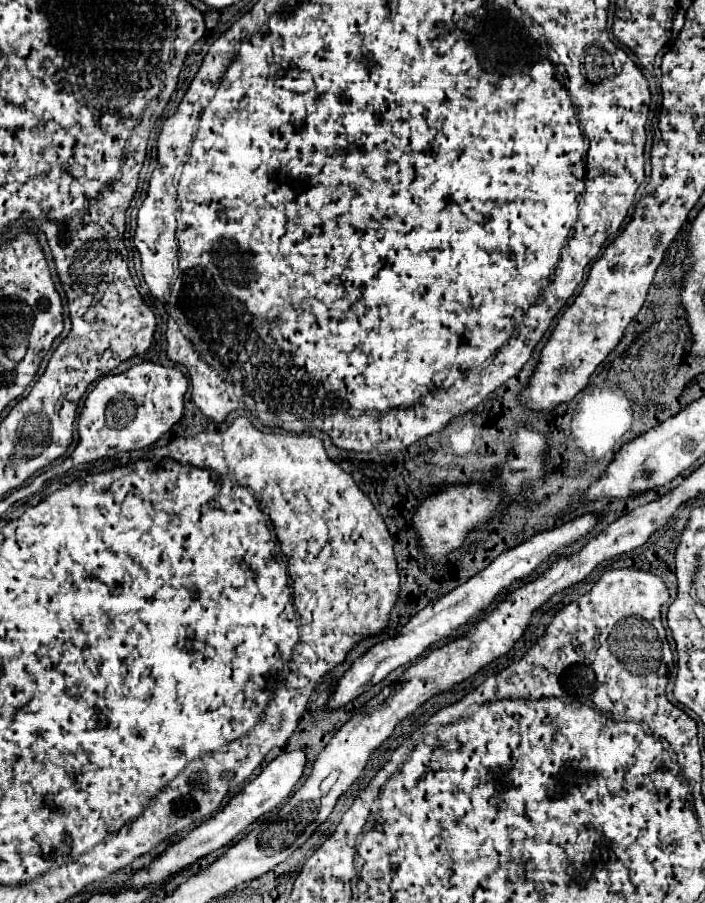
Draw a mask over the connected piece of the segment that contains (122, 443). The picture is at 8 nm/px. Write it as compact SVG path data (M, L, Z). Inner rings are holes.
M141 362L123 374L105 376L91 390L81 410L77 426L79 444L71 462L83 464L111 458L115 452L131 452L151 446L181 420L187 384L189 382L179 368L165 368L153 362Z

